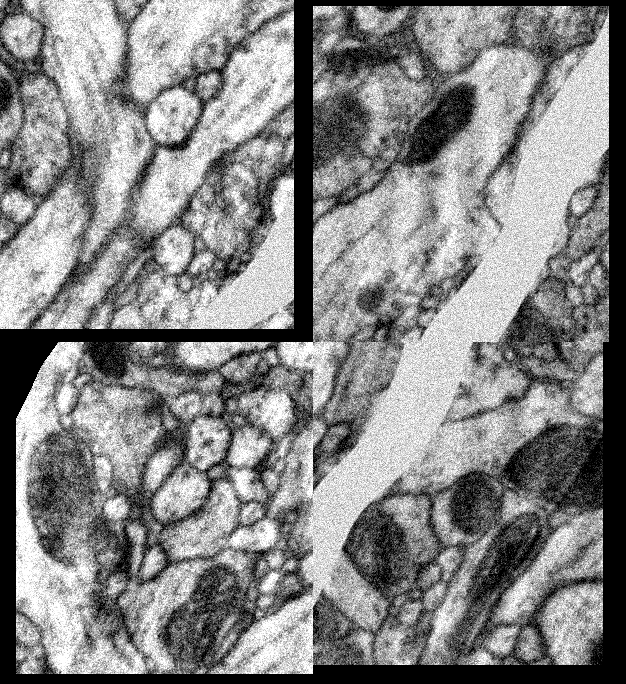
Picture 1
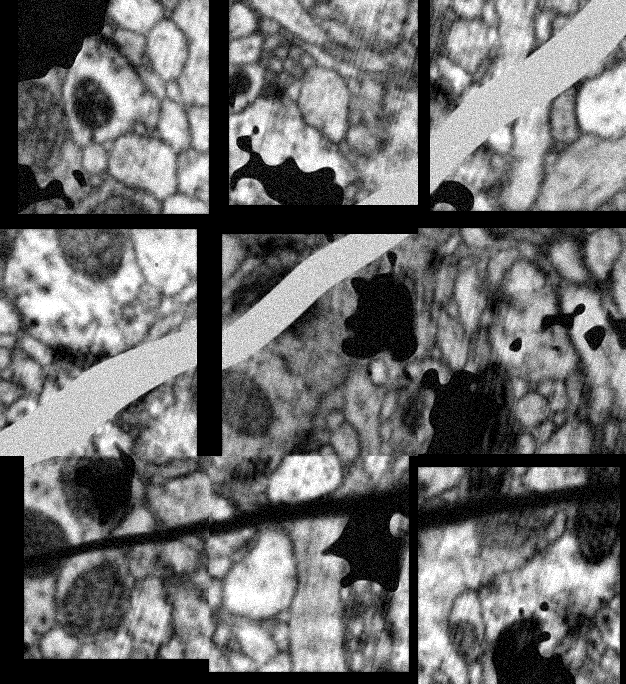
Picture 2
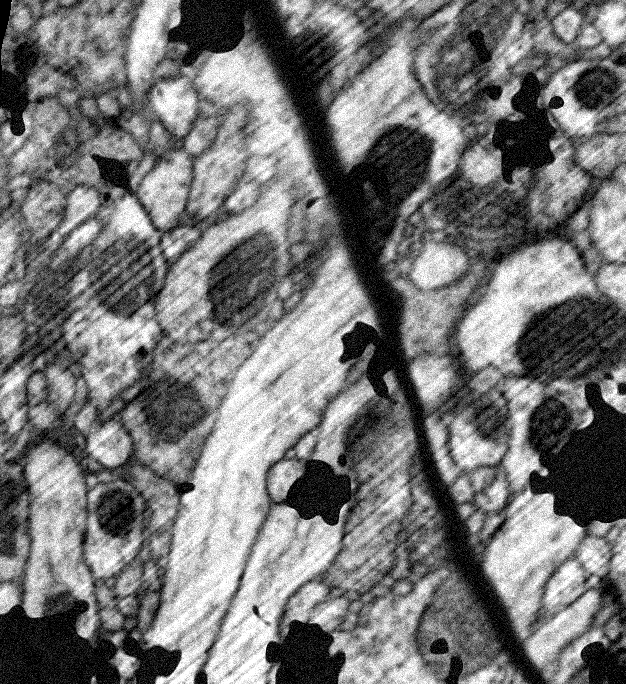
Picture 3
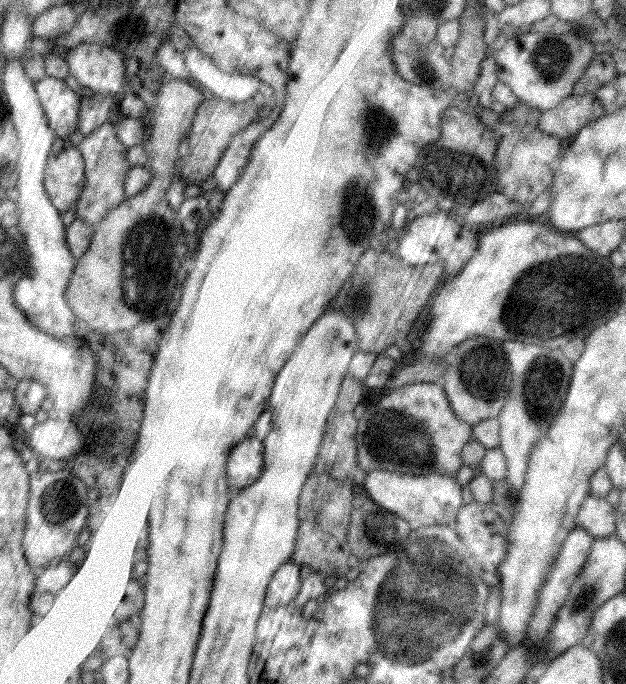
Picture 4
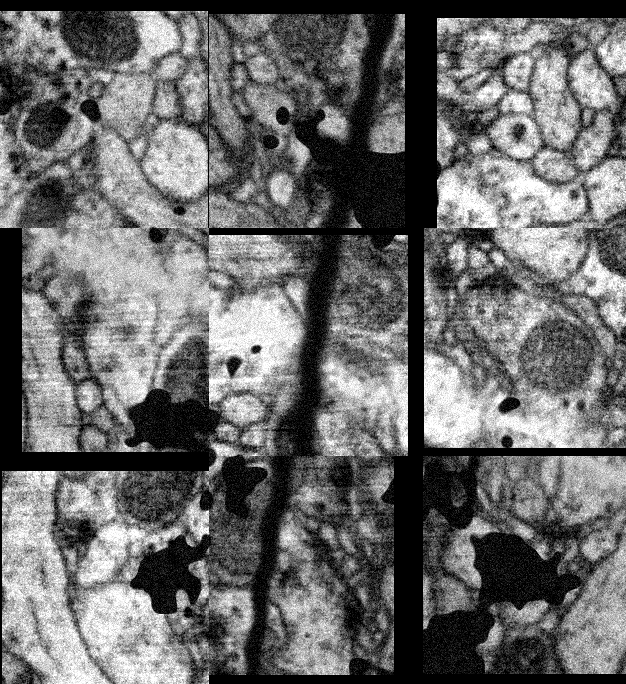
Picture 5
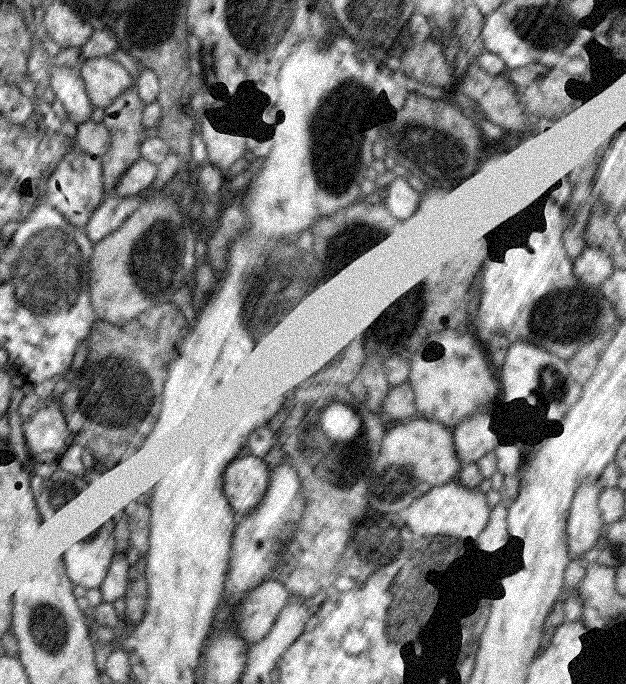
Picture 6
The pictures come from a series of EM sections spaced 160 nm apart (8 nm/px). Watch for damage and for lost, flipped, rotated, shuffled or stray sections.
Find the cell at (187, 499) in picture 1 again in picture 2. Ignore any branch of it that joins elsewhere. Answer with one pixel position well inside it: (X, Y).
(147, 163)

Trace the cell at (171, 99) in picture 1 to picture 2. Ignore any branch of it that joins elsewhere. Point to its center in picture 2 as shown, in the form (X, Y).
(315, 469)

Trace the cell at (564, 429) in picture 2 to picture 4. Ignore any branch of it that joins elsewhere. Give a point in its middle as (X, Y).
(433, 500)

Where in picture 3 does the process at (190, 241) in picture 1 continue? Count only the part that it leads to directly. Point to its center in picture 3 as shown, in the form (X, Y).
(315, 594)

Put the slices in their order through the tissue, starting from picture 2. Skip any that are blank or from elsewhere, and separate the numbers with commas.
2, 5, 6, 3, 4, 1

